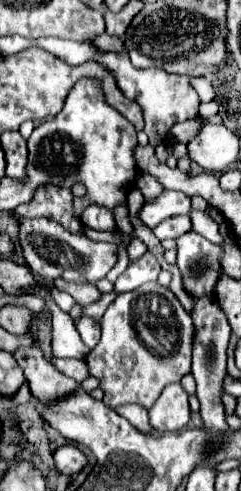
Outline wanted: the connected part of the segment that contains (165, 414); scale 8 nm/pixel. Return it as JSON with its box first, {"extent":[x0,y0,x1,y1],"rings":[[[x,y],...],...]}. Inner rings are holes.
{"extent":[149,384,189,432],"rings":[[[169,384],[161,392],[159,400],[149,410],[151,426],[155,432],[181,432],[189,422],[189,402],[187,392],[181,384]]]}

